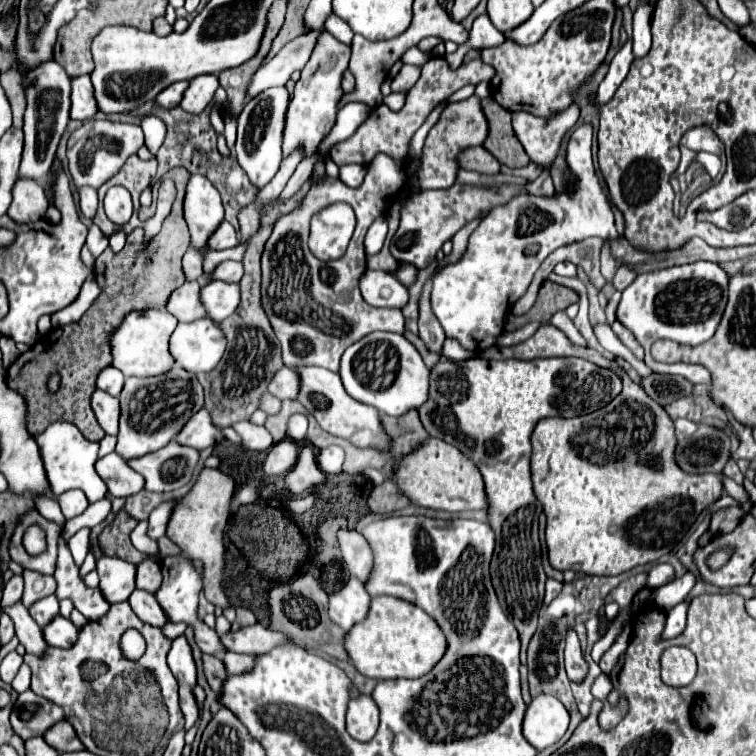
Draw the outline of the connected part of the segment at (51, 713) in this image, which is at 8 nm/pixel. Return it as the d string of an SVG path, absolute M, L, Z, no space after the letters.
M32 690L22 692L10 712L10 724L22 740L42 736L50 726L54 726L54 722L60 720L64 720L62 708L52 702L44 702L44 698L38 698Z

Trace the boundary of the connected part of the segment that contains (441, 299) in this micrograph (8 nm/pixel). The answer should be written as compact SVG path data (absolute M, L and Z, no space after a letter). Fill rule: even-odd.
M593 126L576 128L566 146L566 166L570 178L564 192L552 198L516 194L510 202L496 206L480 222L468 242L466 254L454 266L434 274L432 310L446 336L456 338L466 350L484 352L502 334L504 316L510 306L526 292L534 272L560 246L580 242L590 236L618 238L614 212L592 164Z

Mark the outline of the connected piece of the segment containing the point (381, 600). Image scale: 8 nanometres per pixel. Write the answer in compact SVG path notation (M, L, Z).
M374 596L368 616L346 632L344 650L348 652L352 666L366 678L418 678L428 674L442 658L446 652L446 638L442 638L438 624L418 606L394 596Z

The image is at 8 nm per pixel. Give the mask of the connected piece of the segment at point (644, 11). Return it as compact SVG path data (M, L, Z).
M647 3L633 14L632 50L636 58L645 56L651 48L651 19L653 7Z

